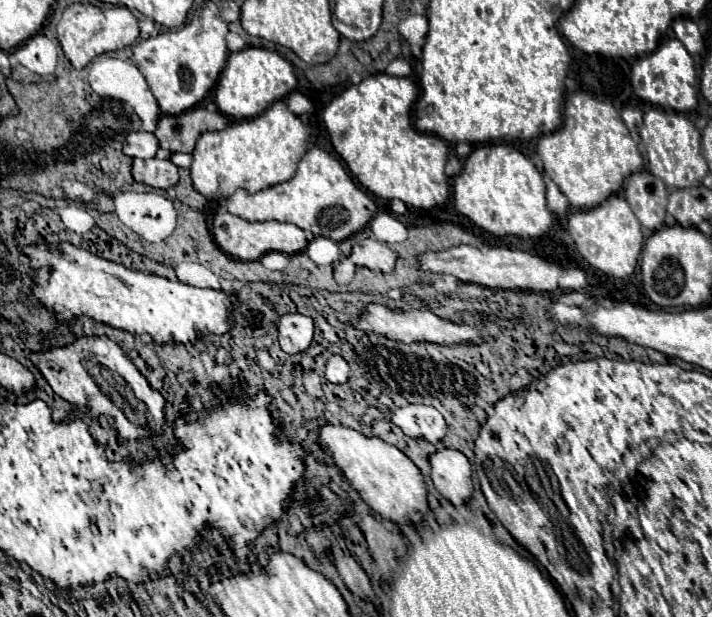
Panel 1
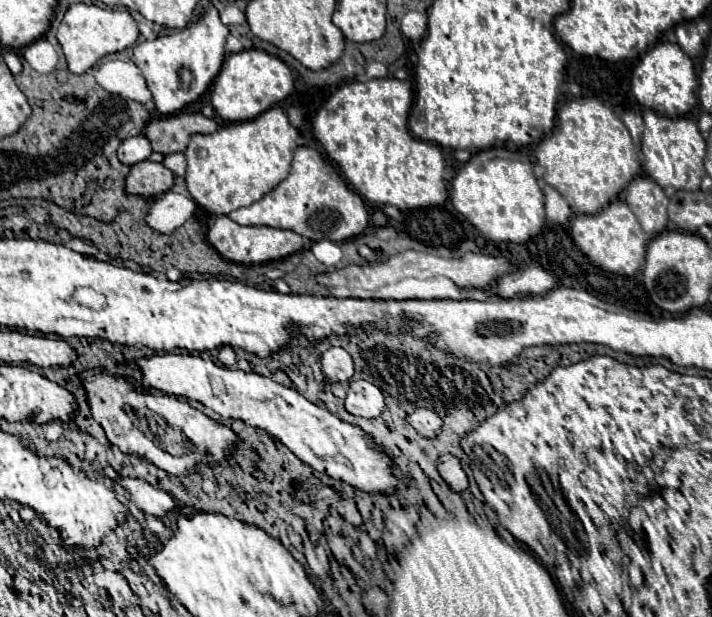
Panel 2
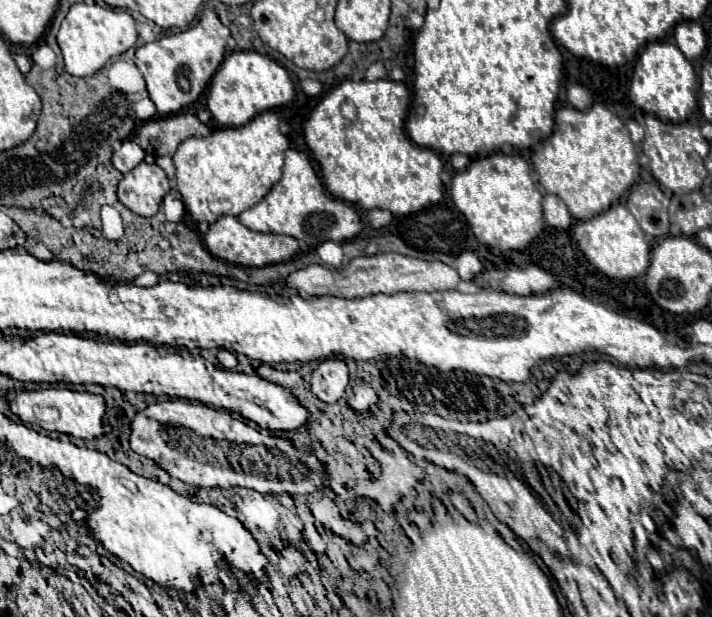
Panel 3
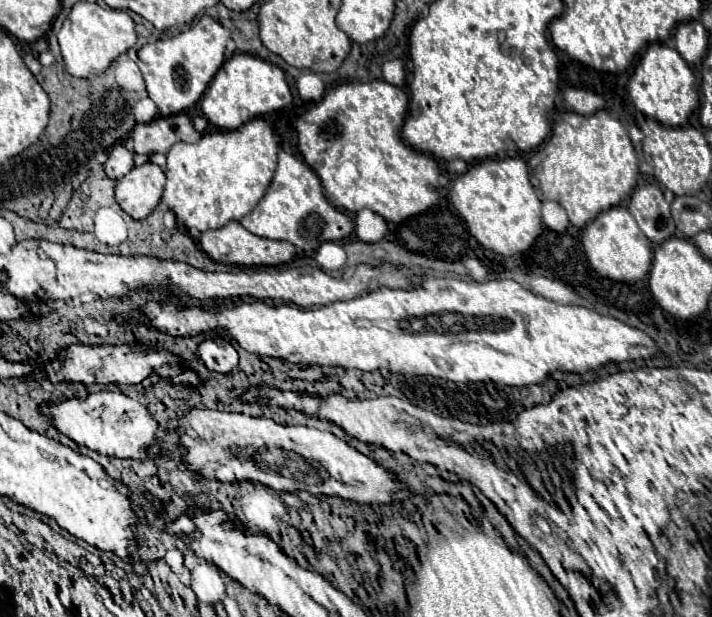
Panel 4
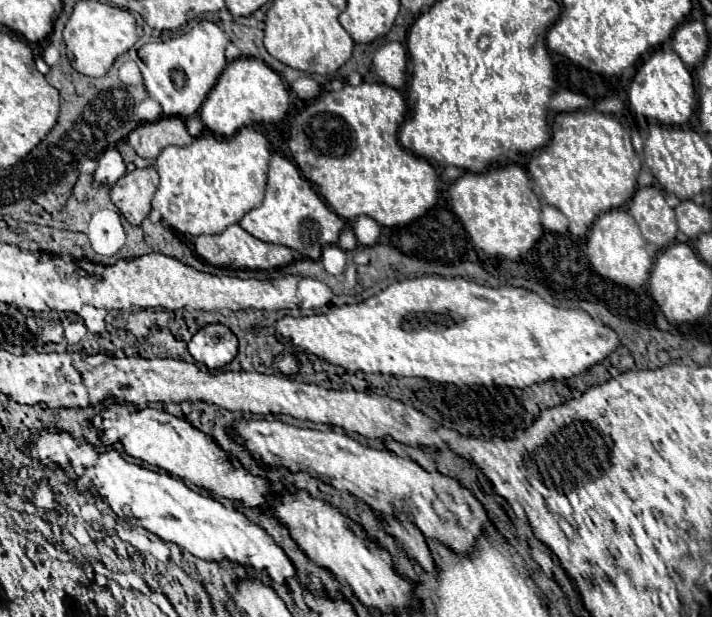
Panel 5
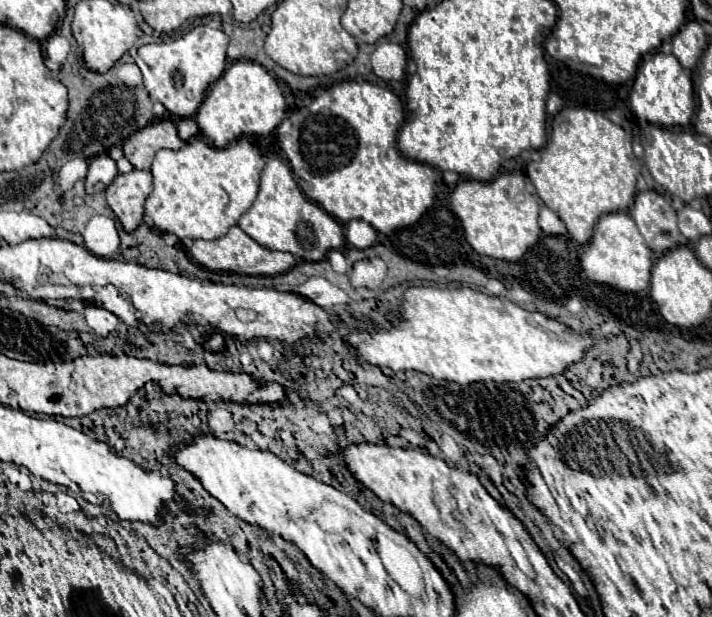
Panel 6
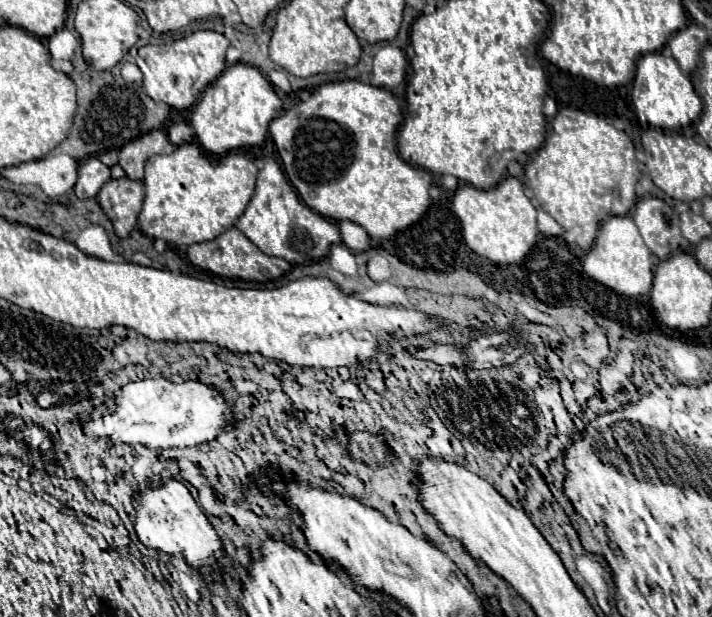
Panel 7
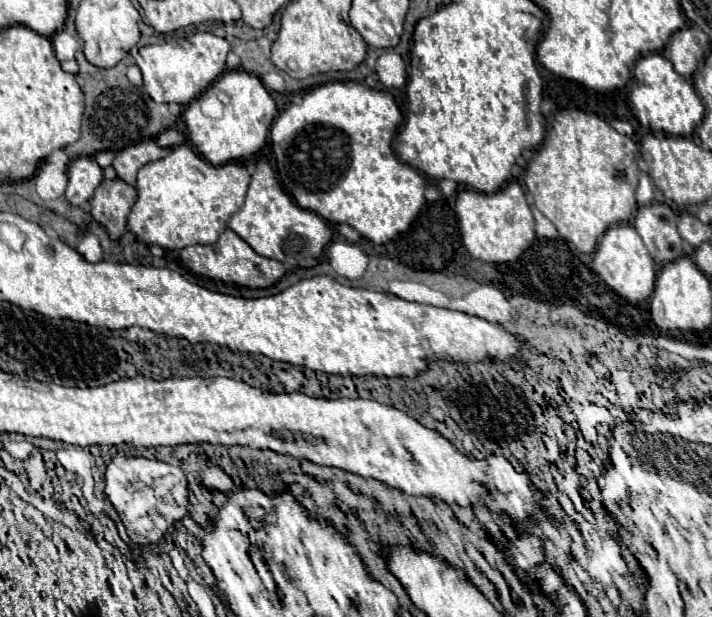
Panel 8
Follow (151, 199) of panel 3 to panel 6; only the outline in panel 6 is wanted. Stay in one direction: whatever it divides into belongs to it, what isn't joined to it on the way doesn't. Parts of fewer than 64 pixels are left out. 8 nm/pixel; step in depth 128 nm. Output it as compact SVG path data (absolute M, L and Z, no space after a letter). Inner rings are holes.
M150 170L118 174L106 188L106 200L126 232L134 232L144 218L144 202L152 192Z

